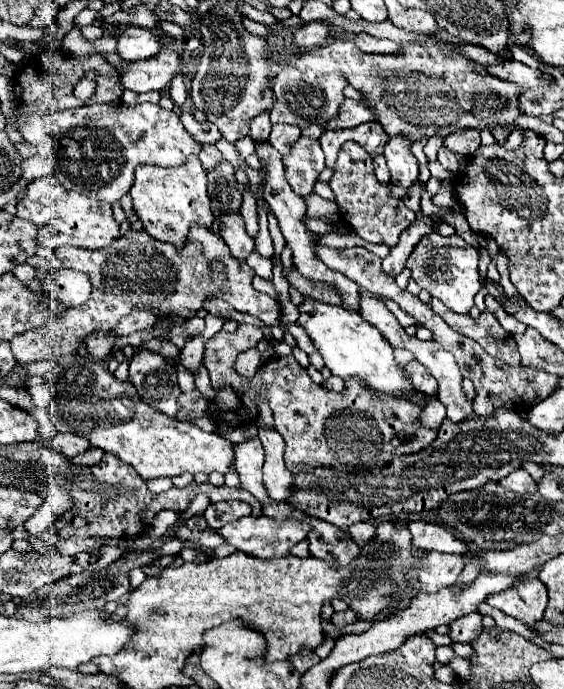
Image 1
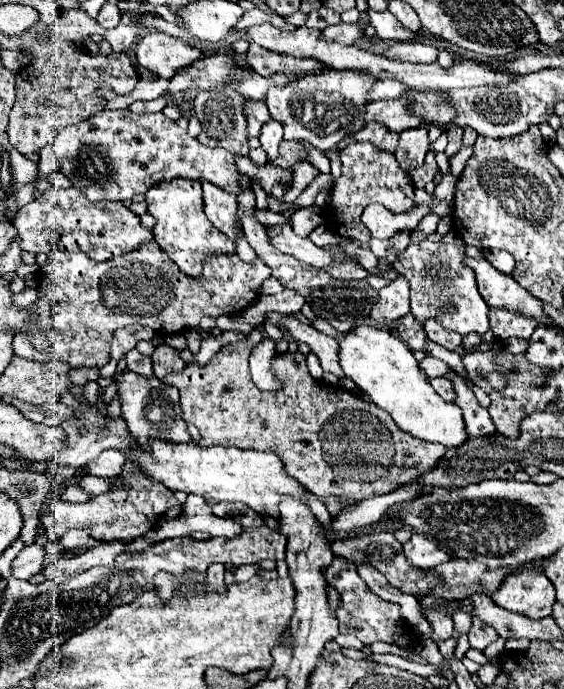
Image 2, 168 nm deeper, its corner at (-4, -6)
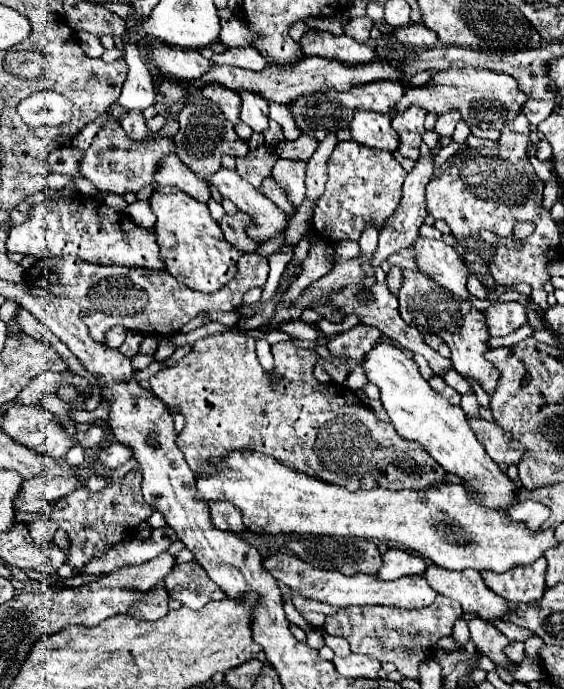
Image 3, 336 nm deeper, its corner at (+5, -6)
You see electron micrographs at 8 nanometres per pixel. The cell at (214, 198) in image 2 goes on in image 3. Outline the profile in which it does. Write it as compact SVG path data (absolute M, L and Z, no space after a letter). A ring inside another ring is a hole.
M165 157L165 161L161 163L161 169L157 171L155 183L157 185L173 185L203 203L209 203L209 199L211 199L209 183L199 179L191 169L187 169L179 161L179 157Z

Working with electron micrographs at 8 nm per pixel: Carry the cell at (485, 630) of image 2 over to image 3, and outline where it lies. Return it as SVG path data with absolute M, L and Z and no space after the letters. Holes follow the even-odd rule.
M475 617L469 621L469 633L475 649L487 655L495 665L501 665L505 671L511 671L515 667L503 653L503 647L509 643L507 637L493 625L489 625L487 621L479 621Z

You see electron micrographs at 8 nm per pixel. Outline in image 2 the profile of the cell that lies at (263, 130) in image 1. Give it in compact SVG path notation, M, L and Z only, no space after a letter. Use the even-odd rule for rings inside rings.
M246 101L244 109L246 109L246 121L248 121L248 135L258 137L260 127L270 119L268 107L264 101Z

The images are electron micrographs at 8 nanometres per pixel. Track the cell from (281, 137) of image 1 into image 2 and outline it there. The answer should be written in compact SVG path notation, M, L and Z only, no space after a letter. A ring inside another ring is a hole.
M282 141L278 147L278 157L272 161L272 165L278 167L292 167L296 161L306 157L306 149L298 141Z

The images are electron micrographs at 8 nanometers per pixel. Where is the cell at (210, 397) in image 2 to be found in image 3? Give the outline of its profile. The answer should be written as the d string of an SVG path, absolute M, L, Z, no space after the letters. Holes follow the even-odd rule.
M215 333L205 339L195 341L189 355L185 355L179 363L159 371L151 377L153 393L167 405L179 407L185 415L185 429L177 437L177 445L185 455L185 461L193 469L195 475L203 471L217 471L213 467L215 461L223 459L229 451L257 451L263 455L271 455L293 471L313 475L325 483L341 481L347 489L373 489L385 487L391 491L401 489L427 489L439 485L443 479L443 469L417 445L415 441L403 439L395 433L391 423L383 423L375 419L373 411L361 403L355 391L345 385L329 383L323 385L313 375L313 363L317 359L315 351L299 349L291 343L275 343L273 345L275 373L279 375L279 383L273 387L265 371L261 369L255 349L253 337L239 333Z

